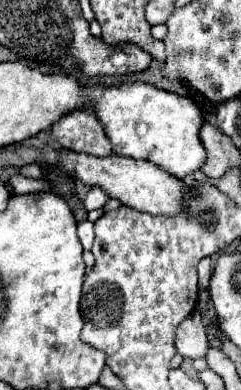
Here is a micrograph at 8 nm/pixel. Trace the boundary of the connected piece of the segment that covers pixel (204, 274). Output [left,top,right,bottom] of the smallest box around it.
[198,258,212,290]

